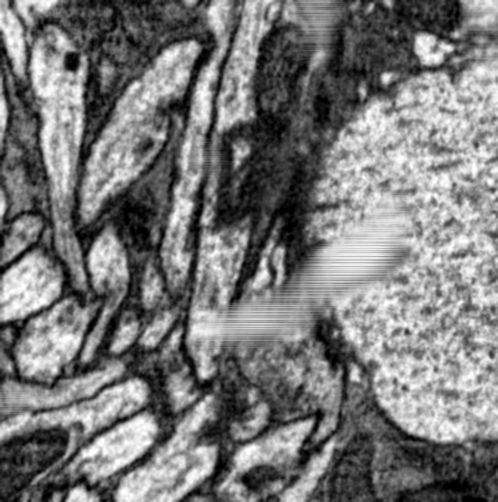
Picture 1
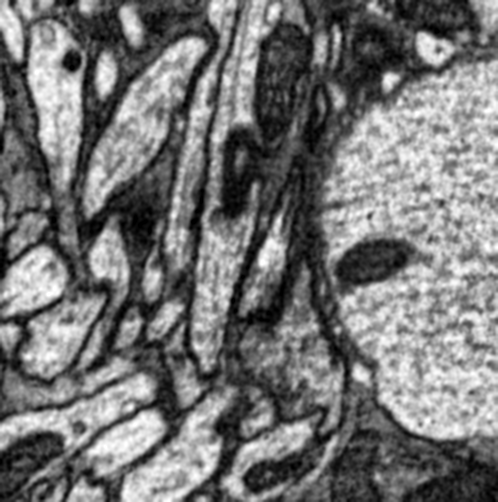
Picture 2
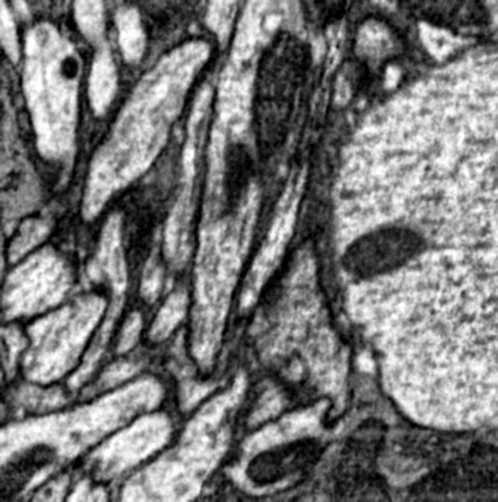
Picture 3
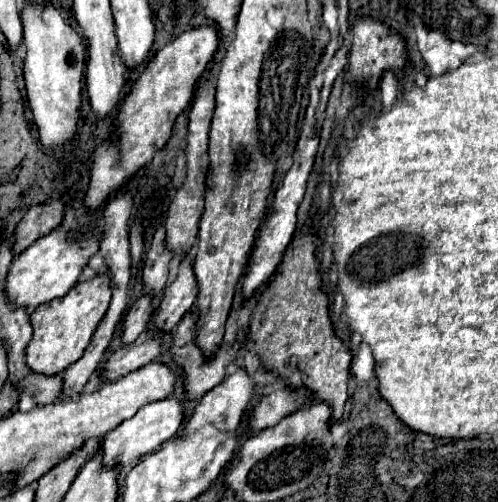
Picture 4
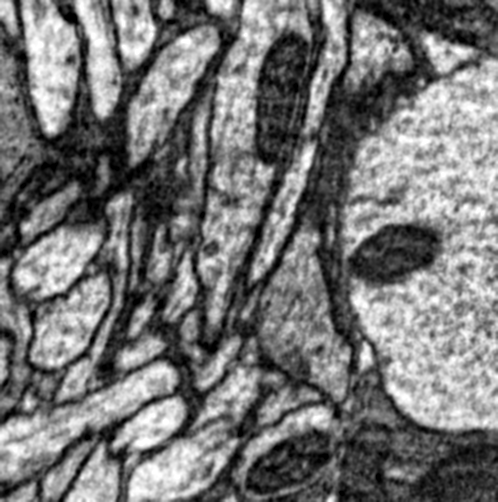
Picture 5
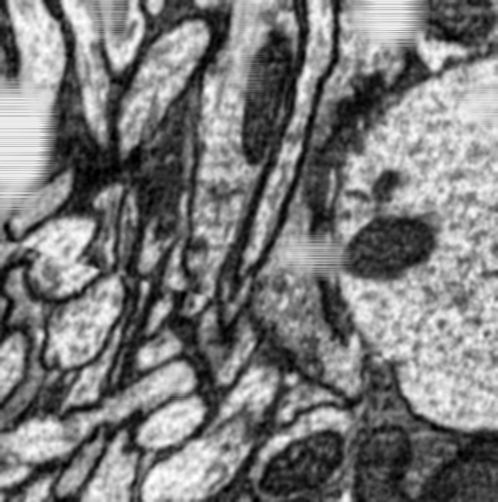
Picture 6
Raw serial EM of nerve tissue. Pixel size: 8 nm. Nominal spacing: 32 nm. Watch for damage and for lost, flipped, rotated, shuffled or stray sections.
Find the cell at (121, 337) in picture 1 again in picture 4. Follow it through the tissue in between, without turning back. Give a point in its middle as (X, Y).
(139, 316)

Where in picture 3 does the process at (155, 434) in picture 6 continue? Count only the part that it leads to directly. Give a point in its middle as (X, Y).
(130, 447)

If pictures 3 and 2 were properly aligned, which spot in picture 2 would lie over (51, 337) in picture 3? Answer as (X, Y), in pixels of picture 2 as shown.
(54, 329)

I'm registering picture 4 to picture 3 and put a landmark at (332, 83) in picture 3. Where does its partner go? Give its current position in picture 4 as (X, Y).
(329, 91)

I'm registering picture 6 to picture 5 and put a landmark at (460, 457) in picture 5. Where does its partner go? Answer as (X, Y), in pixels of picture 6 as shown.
(472, 460)

